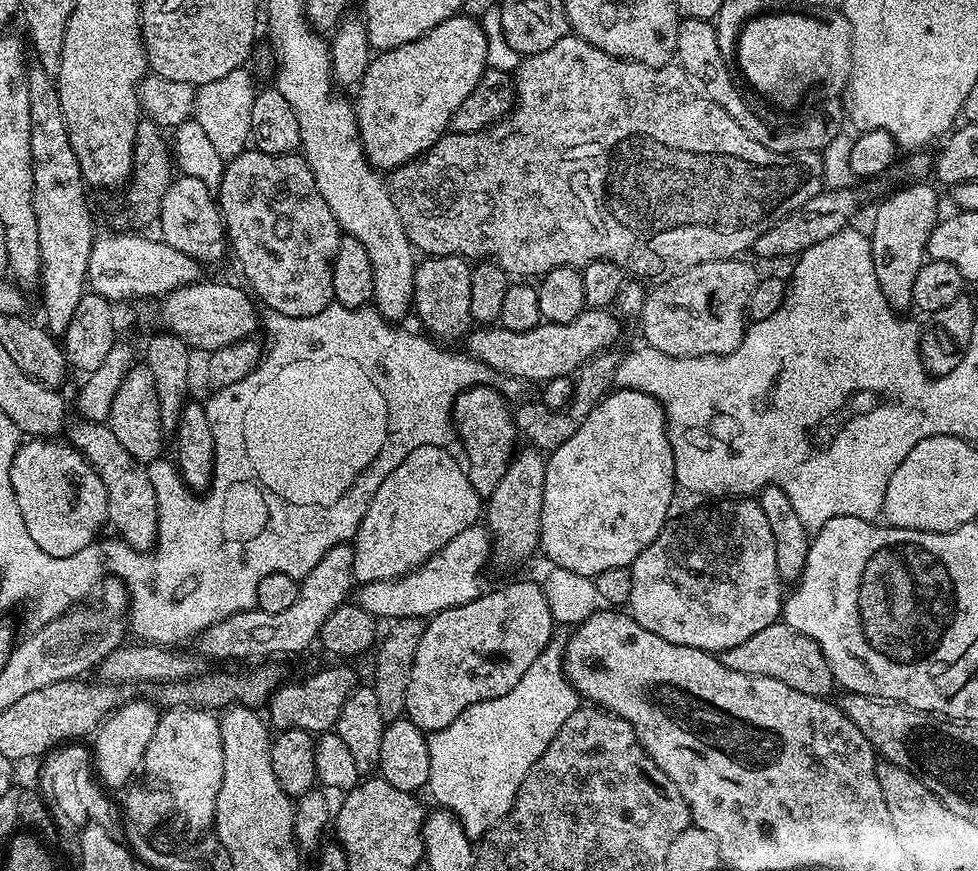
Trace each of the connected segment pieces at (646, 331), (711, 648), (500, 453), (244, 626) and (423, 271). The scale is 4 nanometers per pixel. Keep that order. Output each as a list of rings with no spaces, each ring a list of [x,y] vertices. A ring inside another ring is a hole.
[[[733,258],[731,260],[715,260],[714,262],[702,262],[698,266],[694,266],[690,270],[686,270],[682,274],[678,274],[669,280],[659,281],[655,285],[656,288],[647,293],[644,297],[644,305],[642,310],[638,313],[638,320],[640,320],[640,332],[644,335],[643,343],[654,350],[662,350],[662,354],[670,354],[671,356],[678,356],[688,358],[690,356],[722,356],[725,352],[733,352],[737,346],[744,340],[746,331],[746,313],[748,311],[748,303],[751,295],[758,281],[758,273],[751,268],[750,265],[744,261],[744,258]]]
[[[724,498],[719,501],[717,508],[700,508],[697,512],[692,512],[689,516],[680,516],[669,519],[663,530],[638,554],[638,558],[631,564],[632,581],[630,582],[630,598],[626,605],[627,611],[650,634],[658,634],[658,638],[666,638],[666,642],[677,644],[678,646],[690,646],[703,652],[719,654],[730,650],[734,646],[739,646],[741,642],[746,642],[746,638],[758,634],[758,630],[766,630],[766,626],[777,623],[782,616],[782,605],[786,595],[782,587],[782,581],[778,574],[778,558],[774,554],[774,533],[770,530],[770,518],[762,514],[762,506],[756,498]]]
[[[480,384],[476,388],[468,388],[458,398],[452,407],[454,432],[458,444],[464,447],[463,459],[466,461],[466,471],[470,478],[470,486],[482,498],[494,494],[494,486],[502,482],[502,474],[506,474],[512,462],[512,432],[514,433],[514,416],[504,409],[504,400],[495,392],[495,387]]]
[[[349,543],[332,547],[323,555],[322,561],[318,562],[318,565],[310,570],[310,574],[303,577],[297,601],[289,609],[282,610],[281,613],[270,614],[268,611],[255,608],[250,611],[240,611],[222,622],[212,624],[198,638],[201,648],[199,651],[205,657],[210,656],[218,660],[242,660],[244,658],[262,660],[270,658],[268,656],[272,654],[304,651],[311,643],[314,644],[319,639],[320,630],[325,624],[325,620],[337,609],[338,605],[349,597],[347,594],[350,586],[354,584],[352,575],[354,553],[355,549]]]
[[[430,256],[421,259],[414,274],[414,316],[424,323],[423,331],[440,342],[467,337],[474,321],[470,314],[470,274],[473,265],[463,256]]]

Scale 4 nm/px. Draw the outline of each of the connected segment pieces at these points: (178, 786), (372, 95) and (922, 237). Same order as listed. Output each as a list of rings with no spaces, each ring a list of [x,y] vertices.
[[[181,706],[161,711],[158,730],[154,730],[154,738],[150,738],[150,746],[144,755],[143,771],[149,772],[157,785],[167,788],[174,798],[176,809],[185,811],[192,826],[204,831],[211,829],[216,823],[218,790],[222,790],[224,773],[224,739],[220,733],[219,719],[206,708]]]
[[[463,14],[446,18],[434,26],[434,30],[414,38],[414,42],[406,42],[397,48],[385,48],[373,55],[366,74],[360,79],[360,93],[354,96],[360,140],[364,143],[364,153],[372,167],[377,170],[401,168],[434,146],[434,142],[449,131],[454,110],[458,110],[458,106],[470,95],[470,90],[478,86],[478,78],[482,78],[487,67],[488,43],[484,27],[479,19]]]
[[[912,182],[909,188],[900,188],[889,200],[884,200],[876,208],[876,217],[872,224],[888,232],[888,240],[872,240],[874,270],[878,274],[878,286],[886,294],[886,302],[897,310],[911,309],[914,274],[922,270],[928,256],[928,239],[938,223],[936,216],[936,192],[932,188],[919,188],[919,183]]]

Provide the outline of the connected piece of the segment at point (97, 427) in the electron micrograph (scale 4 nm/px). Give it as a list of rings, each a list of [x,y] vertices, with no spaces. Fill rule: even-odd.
[[[77,419],[77,424],[68,428],[67,443],[80,452],[90,463],[92,468],[102,478],[102,486],[106,486],[106,498],[108,499],[107,523],[116,527],[115,535],[125,540],[129,546],[139,552],[147,552],[156,543],[158,534],[158,498],[154,494],[154,486],[150,482],[150,474],[147,467],[134,458],[134,454],[126,451],[126,446],[114,438],[111,428],[107,423],[95,424],[92,420]]]

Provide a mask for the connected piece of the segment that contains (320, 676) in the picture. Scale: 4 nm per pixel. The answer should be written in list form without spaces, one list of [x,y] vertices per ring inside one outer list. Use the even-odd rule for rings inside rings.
[[[330,666],[306,680],[277,687],[269,697],[268,713],[271,725],[278,730],[305,729],[313,734],[331,731],[341,716],[342,706],[349,694],[358,686],[355,672],[348,666]]]

